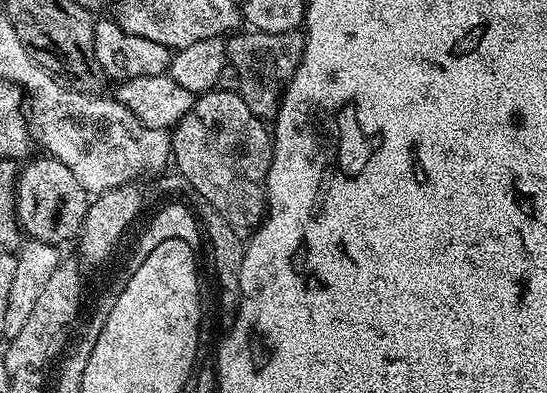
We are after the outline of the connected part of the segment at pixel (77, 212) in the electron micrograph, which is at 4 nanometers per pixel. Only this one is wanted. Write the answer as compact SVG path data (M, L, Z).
M51 156L41 157L33 157L19 171L16 185L16 217L21 229L31 239L62 246L64 242L75 241L79 237L82 222L88 213L90 196L68 166Z

